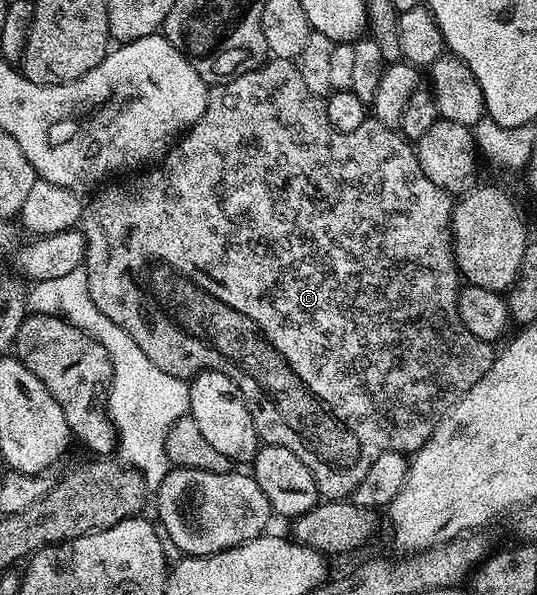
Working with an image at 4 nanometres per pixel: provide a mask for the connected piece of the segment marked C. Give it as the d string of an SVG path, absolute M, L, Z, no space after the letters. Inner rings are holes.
M270 59L252 71L241 73L238 77L232 77L215 84L209 90L206 110L202 118L191 129L186 130L181 140L161 158L160 163L147 168L146 171L147 173L143 177L134 177L131 181L120 182L119 185L107 184L105 187L99 188L93 194L95 197L88 201L88 204L82 210L80 228L86 236L84 268L96 307L100 311L104 311L104 315L108 315L108 319L112 319L112 323L116 323L116 327L124 327L124 331L128 331L128 335L132 335L132 339L136 339L136 343L148 355L148 359L152 359L152 363L156 363L162 371L168 371L170 375L176 375L183 379L193 379L208 369L216 369L220 373L229 375L238 384L238 390L242 393L242 396L252 406L254 426L259 438L267 445L288 447L288 451L292 451L292 455L296 455L312 471L318 483L318 492L323 498L349 498L355 487L364 479L364 475L368 475L368 467L372 467L372 463L376 463L376 459L380 459L380 455L384 455L384 451L395 449L397 453L407 455L417 453L420 446L430 438L432 431L438 426L438 422L446 416L446 412L473 385L480 383L480 379L484 379L488 367L492 367L496 353L491 342L476 339L476 335L472 335L472 331L468 331L468 327L464 327L464 323L458 314L458 295L460 292L458 281L460 282L460 274L457 259L454 257L454 228L452 226L455 198L448 190L441 189L435 183L432 183L427 175L424 175L424 171L421 170L421 165L418 162L415 146L395 126L368 119L364 123L360 123L360 127L356 127L356 131L345 133L336 127L332 127L323 98L312 92L308 83L304 83L298 66L293 60Z

